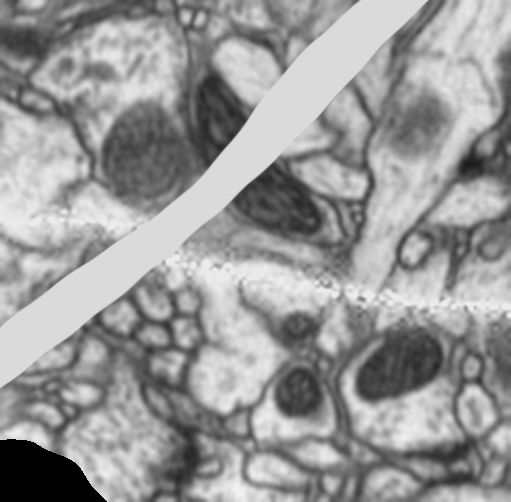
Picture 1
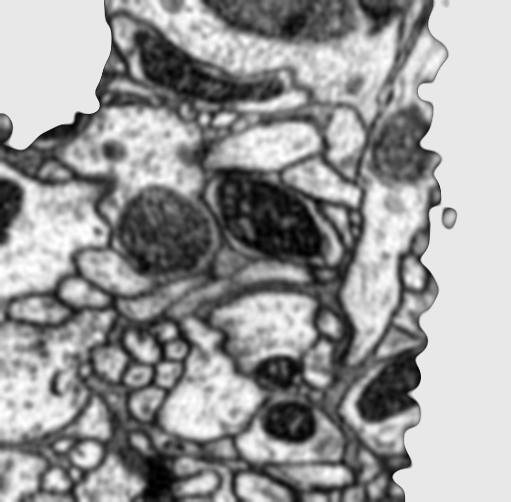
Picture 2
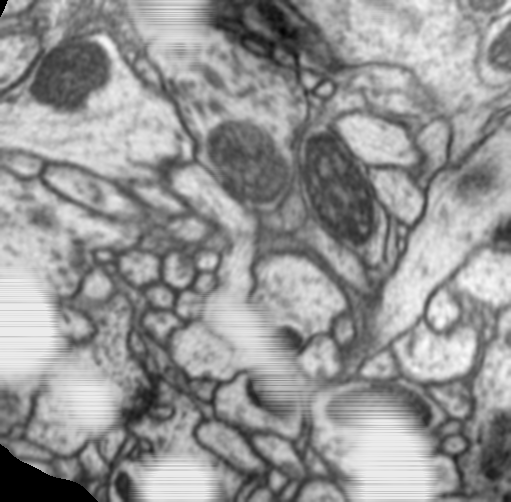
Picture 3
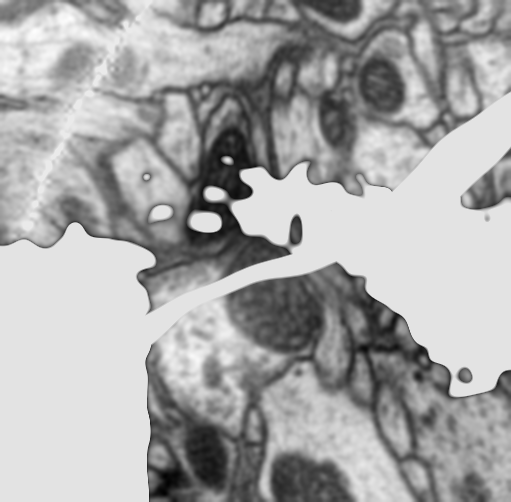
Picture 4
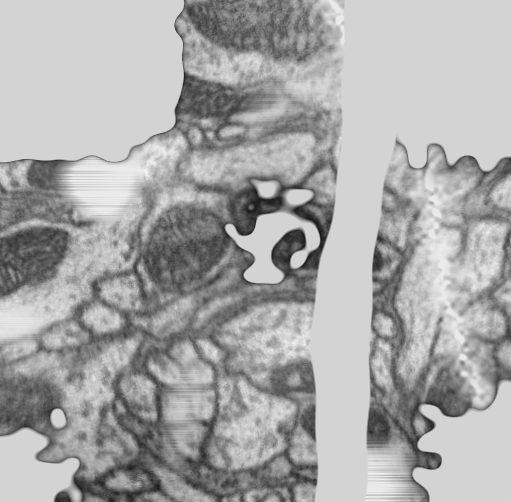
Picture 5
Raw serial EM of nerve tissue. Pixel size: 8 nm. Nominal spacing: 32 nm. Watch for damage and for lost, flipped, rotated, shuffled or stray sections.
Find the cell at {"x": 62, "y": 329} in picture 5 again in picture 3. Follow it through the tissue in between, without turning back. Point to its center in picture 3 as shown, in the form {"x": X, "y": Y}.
{"x": 96, "y": 194}

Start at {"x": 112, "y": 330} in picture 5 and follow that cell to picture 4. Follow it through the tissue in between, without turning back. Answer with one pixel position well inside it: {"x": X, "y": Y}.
{"x": 362, "y": 382}

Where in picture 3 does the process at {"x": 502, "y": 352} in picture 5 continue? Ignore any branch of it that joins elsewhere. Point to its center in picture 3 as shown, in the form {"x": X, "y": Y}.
{"x": 453, "y": 447}

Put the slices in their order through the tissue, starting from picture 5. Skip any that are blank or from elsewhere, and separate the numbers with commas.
5, 2, 4, 1, 3

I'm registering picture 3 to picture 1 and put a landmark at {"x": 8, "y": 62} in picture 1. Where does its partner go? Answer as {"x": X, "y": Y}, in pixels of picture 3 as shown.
{"x": 137, "y": 27}

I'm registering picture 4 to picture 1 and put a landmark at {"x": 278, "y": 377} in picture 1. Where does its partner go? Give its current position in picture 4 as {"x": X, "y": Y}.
{"x": 379, "y": 114}

